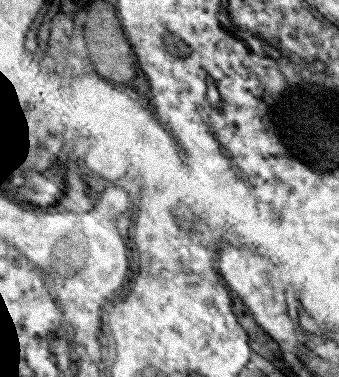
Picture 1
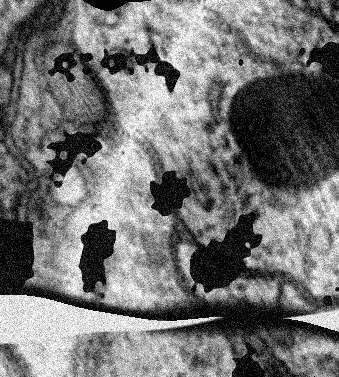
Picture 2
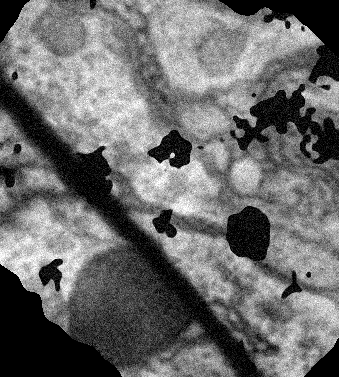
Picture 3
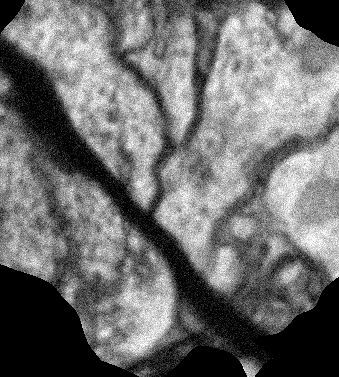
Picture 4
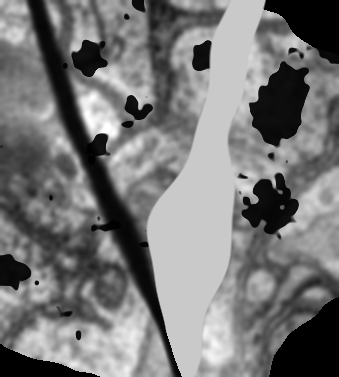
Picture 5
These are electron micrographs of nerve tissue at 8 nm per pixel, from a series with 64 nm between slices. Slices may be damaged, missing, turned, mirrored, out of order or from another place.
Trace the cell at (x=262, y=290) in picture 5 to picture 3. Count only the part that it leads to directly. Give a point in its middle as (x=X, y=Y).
(x=243, y=175)

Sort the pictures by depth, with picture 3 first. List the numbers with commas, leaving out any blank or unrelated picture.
3, 2, 4, 1, 5

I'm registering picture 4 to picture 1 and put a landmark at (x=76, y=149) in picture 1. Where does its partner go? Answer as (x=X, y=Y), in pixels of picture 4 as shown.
(x=243, y=301)

